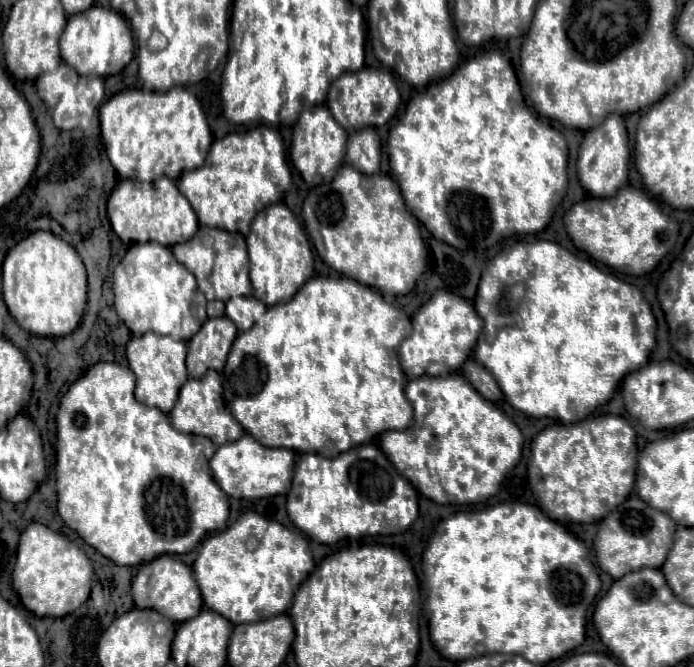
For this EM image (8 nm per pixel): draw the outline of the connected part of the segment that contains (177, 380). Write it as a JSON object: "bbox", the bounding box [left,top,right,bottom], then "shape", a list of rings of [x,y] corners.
{"bbox":[126,332,188,412],"shape":[[[146,332],[144,336],[134,336],[126,346],[126,358],[130,370],[136,374],[136,400],[146,406],[156,406],[162,412],[170,412],[178,400],[178,388],[188,380],[186,372],[186,342],[174,340],[172,336],[158,336]]]}

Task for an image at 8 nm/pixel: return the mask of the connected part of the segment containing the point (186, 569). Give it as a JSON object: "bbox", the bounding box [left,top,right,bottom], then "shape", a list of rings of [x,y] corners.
{"bbox":[132,556,202,622],"shape":[[[158,556],[156,560],[144,564],[132,582],[132,596],[136,608],[152,608],[172,622],[184,622],[194,618],[202,610],[200,588],[192,576],[190,566],[174,556]]]}

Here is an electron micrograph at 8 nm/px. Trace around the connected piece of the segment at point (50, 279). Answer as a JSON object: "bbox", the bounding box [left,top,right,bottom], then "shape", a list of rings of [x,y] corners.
{"bbox":[4,232,88,338],"shape":[[[34,232],[18,242],[4,260],[4,302],[16,322],[30,334],[46,338],[68,336],[82,320],[88,302],[86,268],[78,252],[52,232]]]}

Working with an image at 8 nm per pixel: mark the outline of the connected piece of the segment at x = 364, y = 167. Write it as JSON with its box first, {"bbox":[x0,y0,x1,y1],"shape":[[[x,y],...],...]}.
{"bbox":[346,128,380,174],"shape":[[[364,128],[348,136],[346,162],[362,174],[374,174],[380,168],[380,138],[374,128]]]}

